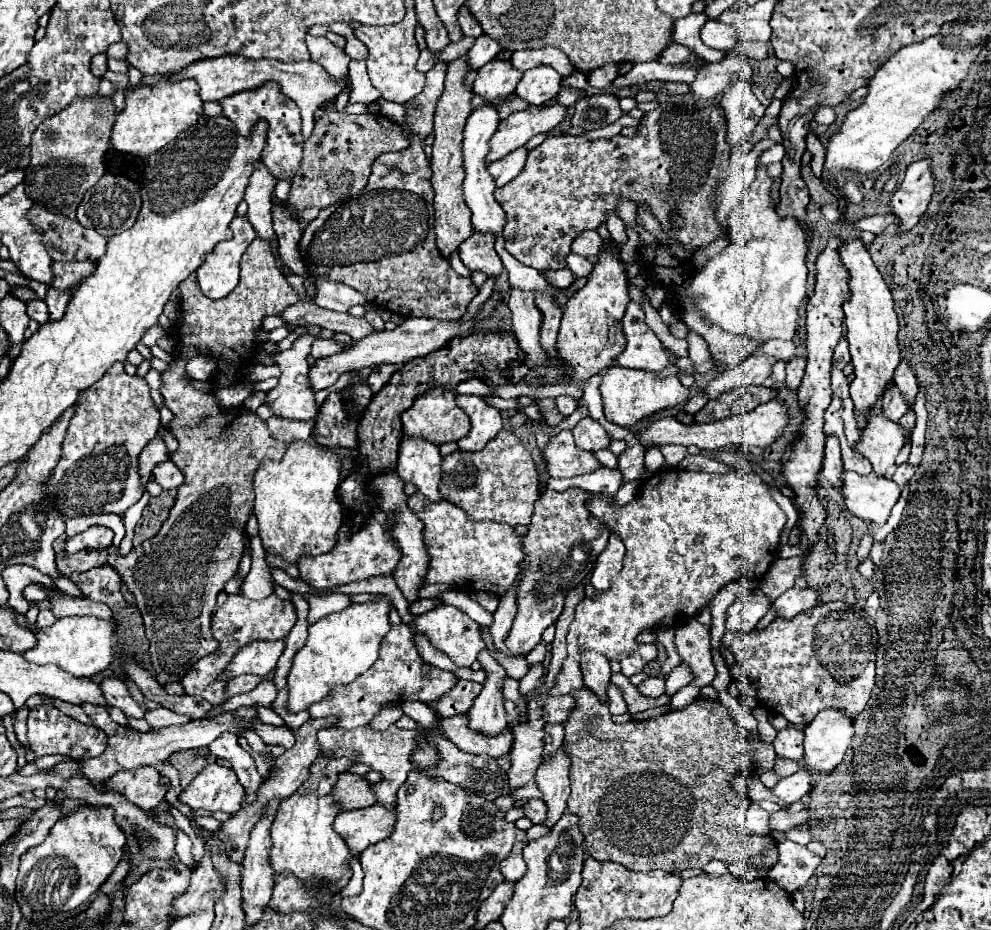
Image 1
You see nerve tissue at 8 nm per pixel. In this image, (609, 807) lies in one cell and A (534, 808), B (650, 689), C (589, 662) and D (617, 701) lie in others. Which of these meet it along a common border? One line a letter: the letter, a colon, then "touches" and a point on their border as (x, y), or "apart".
A: apart
B: apart
C: touches (593, 694)
D: touches (609, 709)

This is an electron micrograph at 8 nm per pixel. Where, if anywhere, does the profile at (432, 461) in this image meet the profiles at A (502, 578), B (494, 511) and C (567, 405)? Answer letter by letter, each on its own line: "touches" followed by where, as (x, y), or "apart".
A: touches (427, 497)
B: touches (440, 479)
C: apart

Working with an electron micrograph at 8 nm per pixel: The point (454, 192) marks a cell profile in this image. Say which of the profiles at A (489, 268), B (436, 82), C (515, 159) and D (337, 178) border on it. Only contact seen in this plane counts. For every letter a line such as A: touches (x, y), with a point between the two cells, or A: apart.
A: touches (464, 241)
B: touches (434, 213)
C: apart
D: apart

